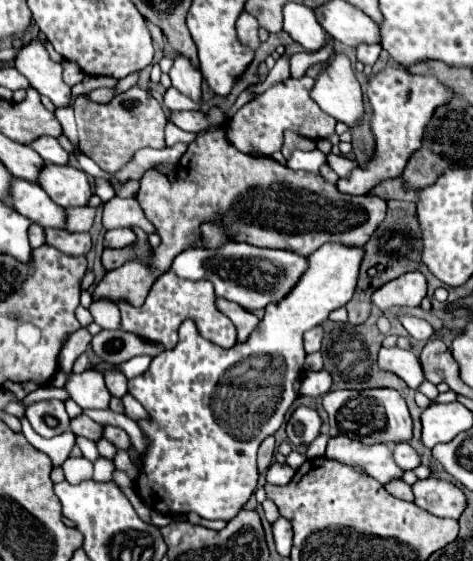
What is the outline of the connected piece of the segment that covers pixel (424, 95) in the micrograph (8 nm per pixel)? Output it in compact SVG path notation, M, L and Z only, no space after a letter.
M384 68L378 74L374 74L368 82L366 96L370 102L370 130L374 134L374 154L366 160L364 166L356 166L348 178L338 180L338 190L344 194L368 194L374 186L382 184L384 180L400 178L404 174L404 168L410 160L410 156L420 150L424 130L436 112L436 108L448 104L454 98L454 92L450 86L436 80L436 76L428 74L410 74L404 68Z

